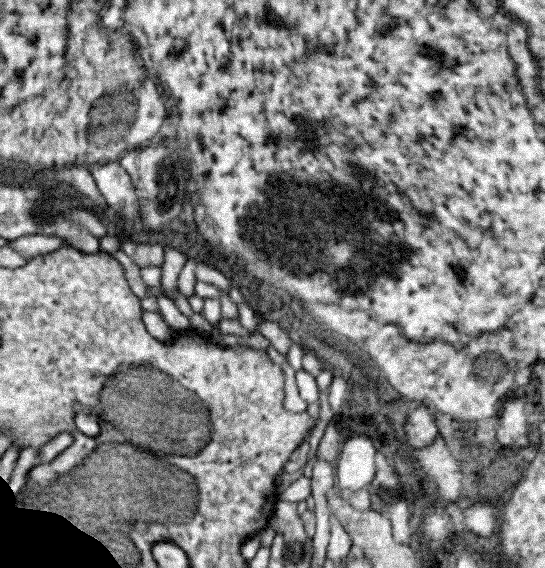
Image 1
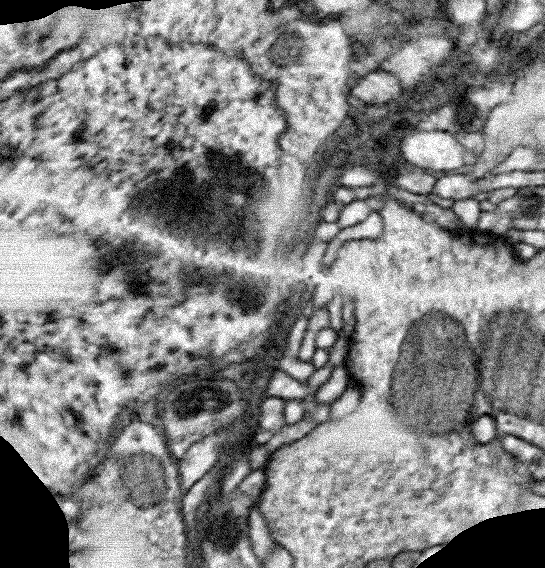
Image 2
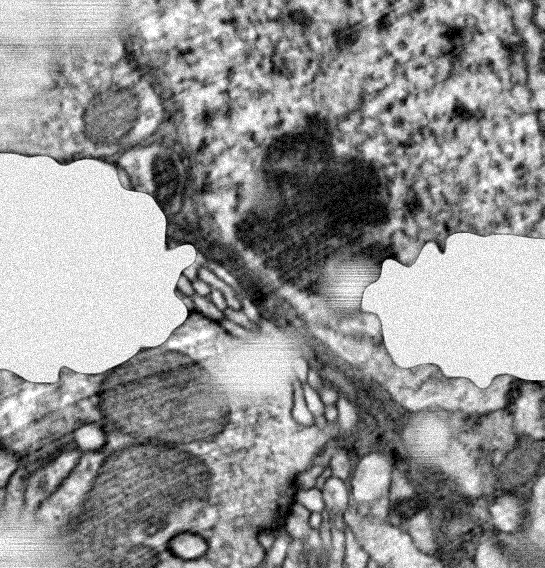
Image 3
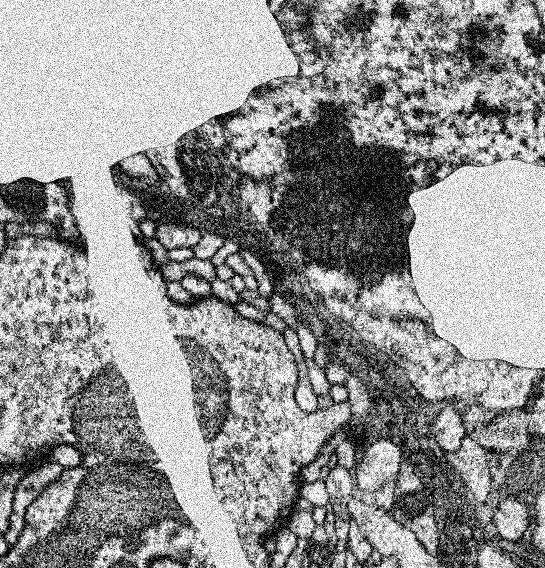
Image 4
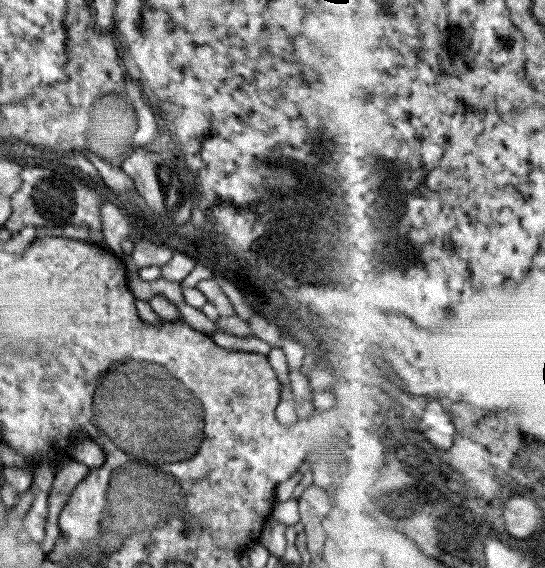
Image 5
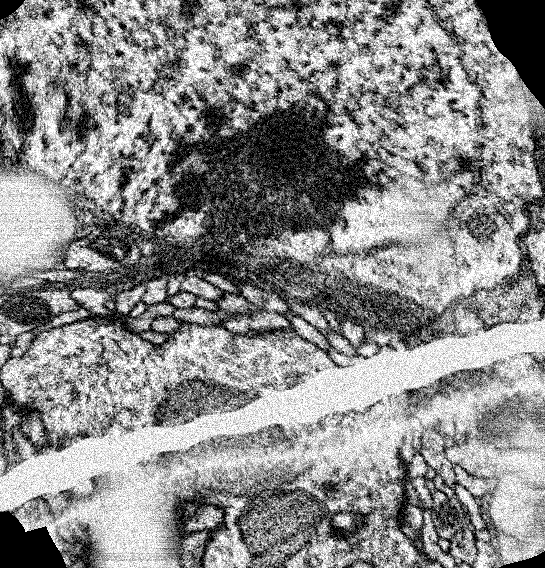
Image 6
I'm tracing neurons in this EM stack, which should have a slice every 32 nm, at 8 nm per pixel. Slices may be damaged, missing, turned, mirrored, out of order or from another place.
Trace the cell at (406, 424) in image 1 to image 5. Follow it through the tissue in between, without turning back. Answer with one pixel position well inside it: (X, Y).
(437, 428)

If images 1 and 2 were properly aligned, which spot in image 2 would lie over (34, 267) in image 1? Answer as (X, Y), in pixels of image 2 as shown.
(287, 539)

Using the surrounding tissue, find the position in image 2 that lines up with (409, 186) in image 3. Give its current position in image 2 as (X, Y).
(152, 155)

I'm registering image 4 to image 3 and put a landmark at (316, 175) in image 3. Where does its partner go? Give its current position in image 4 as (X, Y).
(339, 160)

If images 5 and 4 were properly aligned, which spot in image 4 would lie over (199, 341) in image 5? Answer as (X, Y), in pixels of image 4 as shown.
(226, 312)

